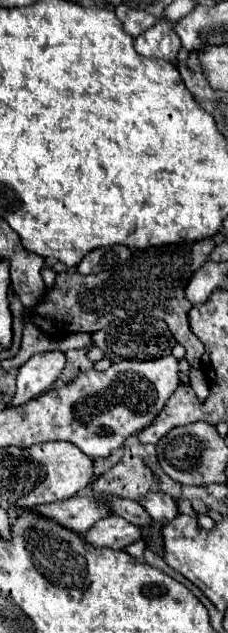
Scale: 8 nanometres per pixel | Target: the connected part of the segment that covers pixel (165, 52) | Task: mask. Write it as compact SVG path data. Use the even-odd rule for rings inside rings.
M164 17L144 33L140 33L134 39L134 47L140 55L152 57L152 59L164 59L164 61L176 61L176 55L180 51L180 39L176 31L170 25L170 19Z

